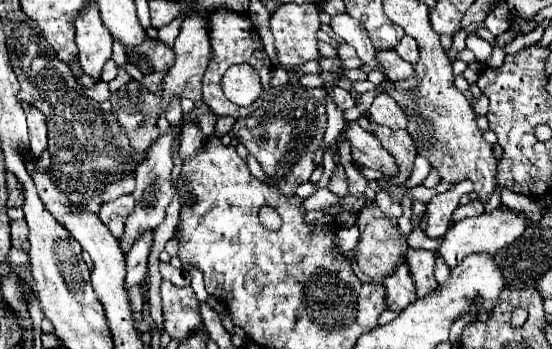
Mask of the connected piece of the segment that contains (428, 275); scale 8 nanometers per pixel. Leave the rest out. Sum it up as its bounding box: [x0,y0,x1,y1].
[405,249,439,299]

